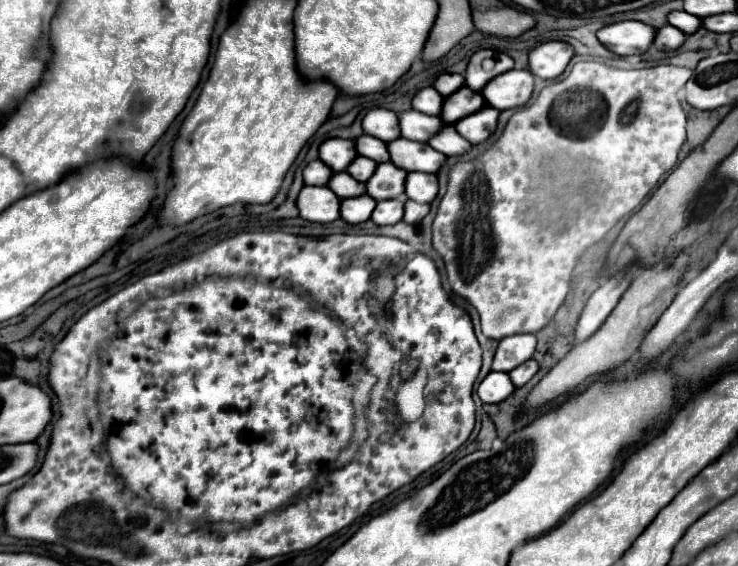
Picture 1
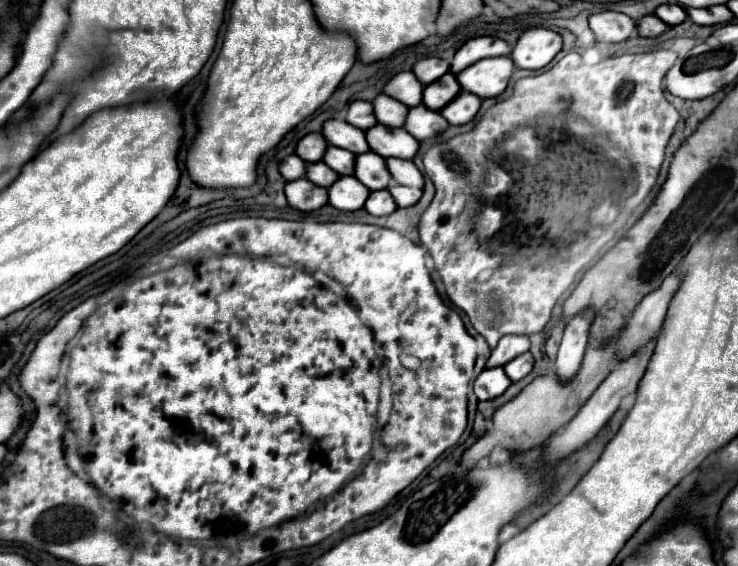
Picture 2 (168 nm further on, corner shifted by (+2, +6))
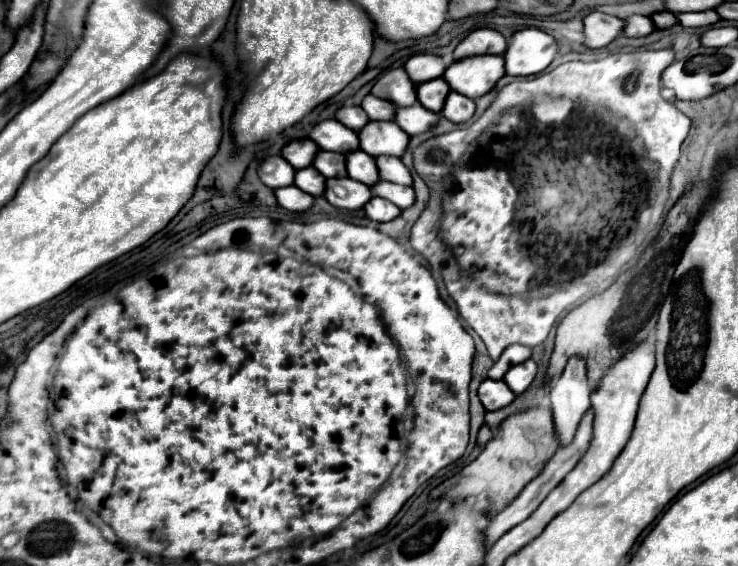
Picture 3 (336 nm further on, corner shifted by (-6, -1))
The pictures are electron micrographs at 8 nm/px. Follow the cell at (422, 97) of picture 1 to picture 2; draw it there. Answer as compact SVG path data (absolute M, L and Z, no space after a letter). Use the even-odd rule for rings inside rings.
M404 71L404 73L398 73L392 81L388 81L388 85L384 87L384 93L408 107L414 107L414 105L422 105L424 85L418 81L418 77L412 71Z

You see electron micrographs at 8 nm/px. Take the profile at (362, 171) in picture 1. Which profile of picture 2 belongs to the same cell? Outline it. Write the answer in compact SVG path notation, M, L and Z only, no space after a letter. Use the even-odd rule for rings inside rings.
M328 147L328 153L324 155L324 161L330 169L334 169L340 175L354 175L356 155L350 151L344 151L340 147Z

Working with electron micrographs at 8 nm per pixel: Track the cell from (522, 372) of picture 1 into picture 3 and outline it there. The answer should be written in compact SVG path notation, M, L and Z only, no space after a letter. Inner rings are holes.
M526 360L522 364L516 364L512 366L506 376L504 376L504 382L508 384L508 388L514 392L514 394L522 394L534 380L536 376L536 364L534 360Z

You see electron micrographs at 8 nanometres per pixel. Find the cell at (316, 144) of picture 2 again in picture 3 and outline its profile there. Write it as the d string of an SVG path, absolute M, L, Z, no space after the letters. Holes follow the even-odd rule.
M304 138L304 140L292 140L282 148L282 158L292 164L296 170L306 168L312 164L312 156L316 156L318 148L316 144L312 144L312 140Z

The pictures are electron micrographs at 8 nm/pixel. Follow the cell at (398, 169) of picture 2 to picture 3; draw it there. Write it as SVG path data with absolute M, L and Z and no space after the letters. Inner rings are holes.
M376 156L374 160L376 160L376 166L378 166L380 180L412 186L412 176L410 176L408 168L402 164L400 158L396 158L396 156Z

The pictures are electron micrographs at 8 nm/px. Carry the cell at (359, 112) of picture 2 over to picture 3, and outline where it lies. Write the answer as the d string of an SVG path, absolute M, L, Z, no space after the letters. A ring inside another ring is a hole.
M342 106L336 110L334 118L340 120L344 126L352 128L354 132L358 132L368 122L368 114L360 106Z

